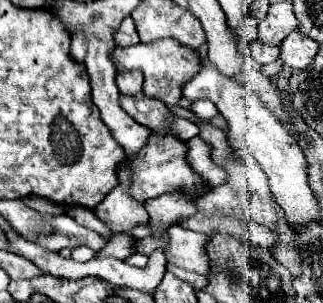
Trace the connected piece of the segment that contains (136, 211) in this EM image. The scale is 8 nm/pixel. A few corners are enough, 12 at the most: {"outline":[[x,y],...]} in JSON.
{"outline":[[130,168],[94,208],[112,232],[148,222],[146,208],[128,196]]}

